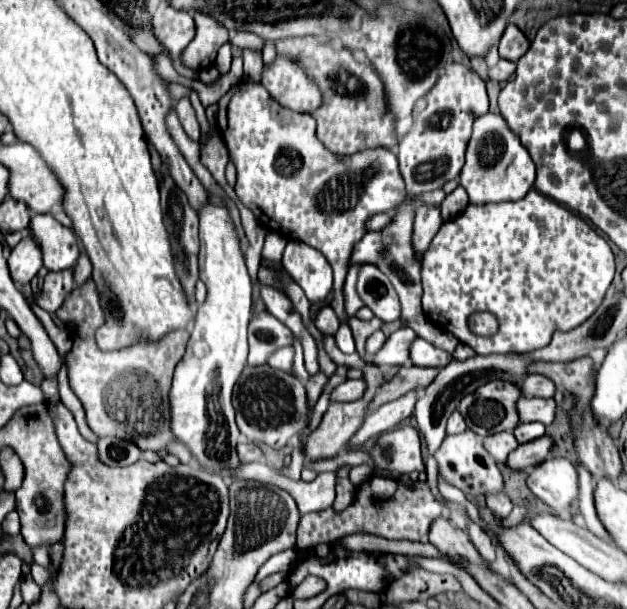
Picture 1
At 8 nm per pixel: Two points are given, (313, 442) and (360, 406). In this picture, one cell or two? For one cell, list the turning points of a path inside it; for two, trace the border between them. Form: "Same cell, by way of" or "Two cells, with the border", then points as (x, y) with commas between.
Same cell, by way of (327, 442), (347, 428)

